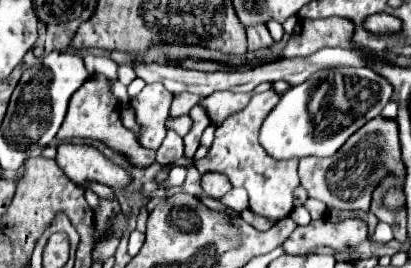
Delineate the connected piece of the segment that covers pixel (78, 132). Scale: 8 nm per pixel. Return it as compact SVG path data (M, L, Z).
M94 74L90 76L82 88L72 96L70 106L68 106L68 116L64 118L64 124L56 136L60 142L64 140L72 140L72 138L88 138L88 140L98 140L102 144L106 144L110 150L126 156L130 160L132 166L140 166L146 168L154 162L156 152L142 148L136 138L134 132L124 128L124 124L120 122L120 102L118 98L110 92L110 82L102 76L102 74Z

